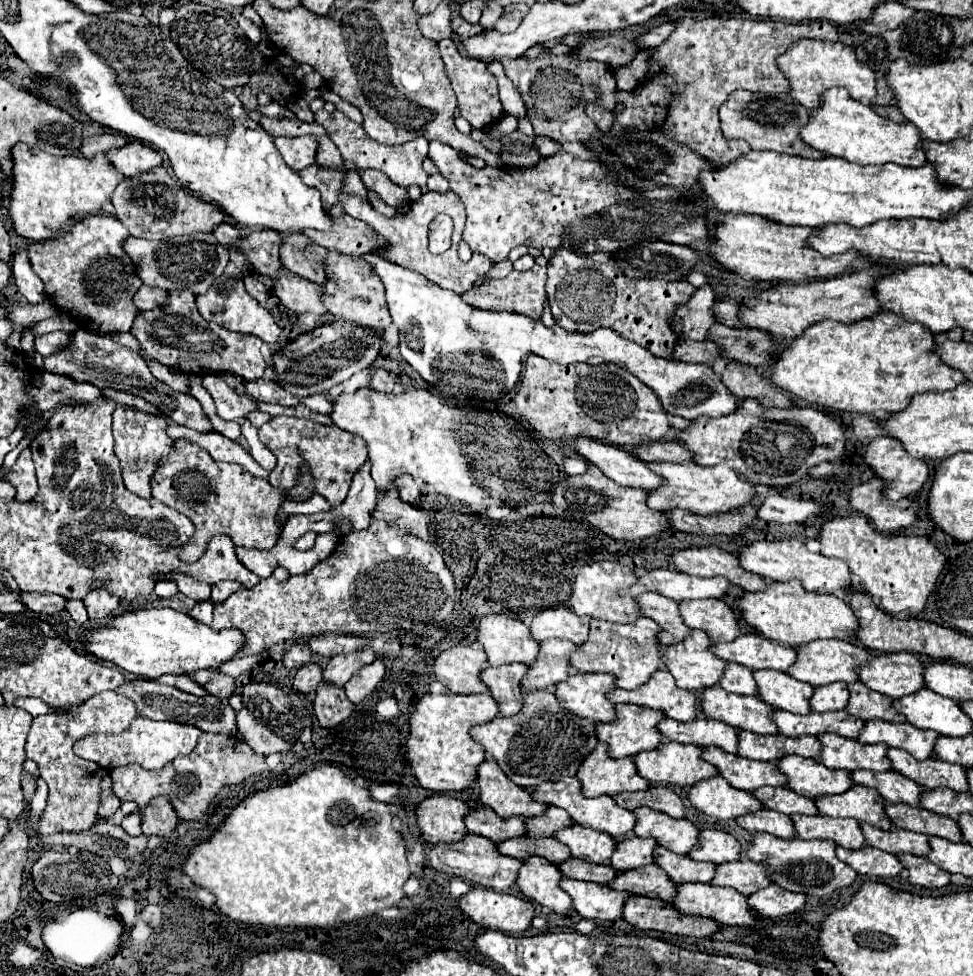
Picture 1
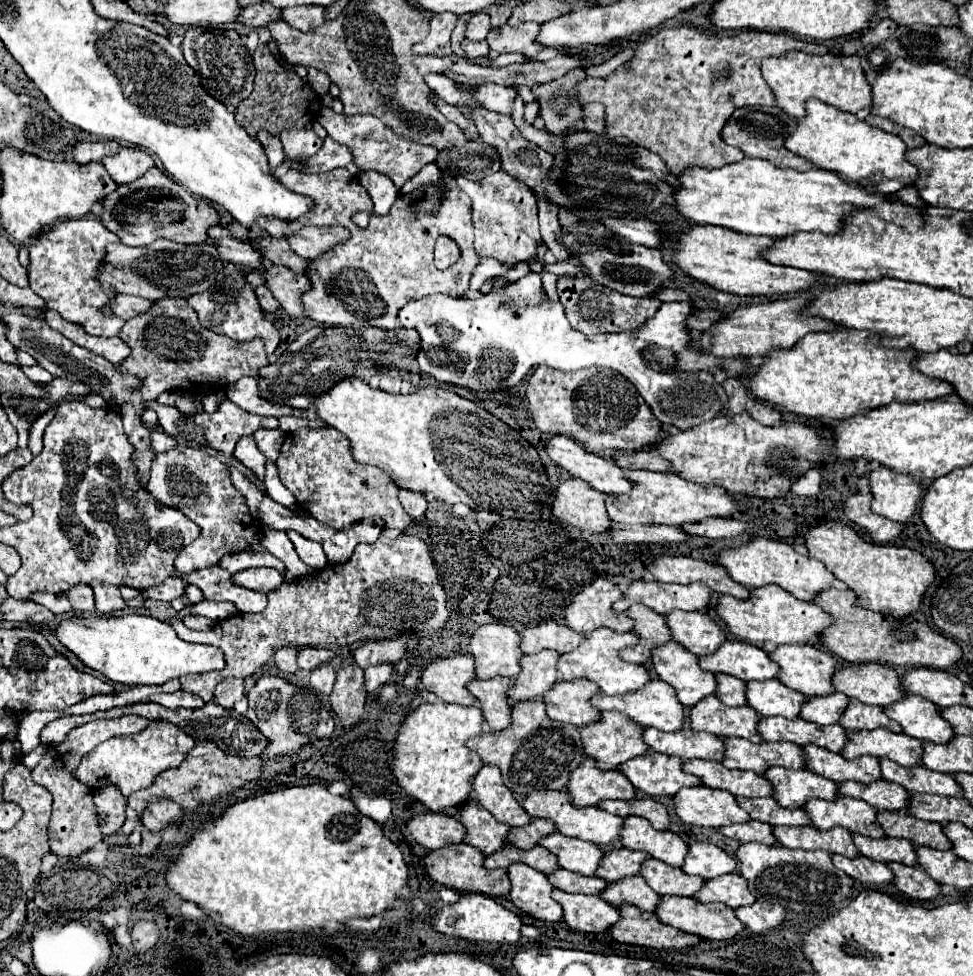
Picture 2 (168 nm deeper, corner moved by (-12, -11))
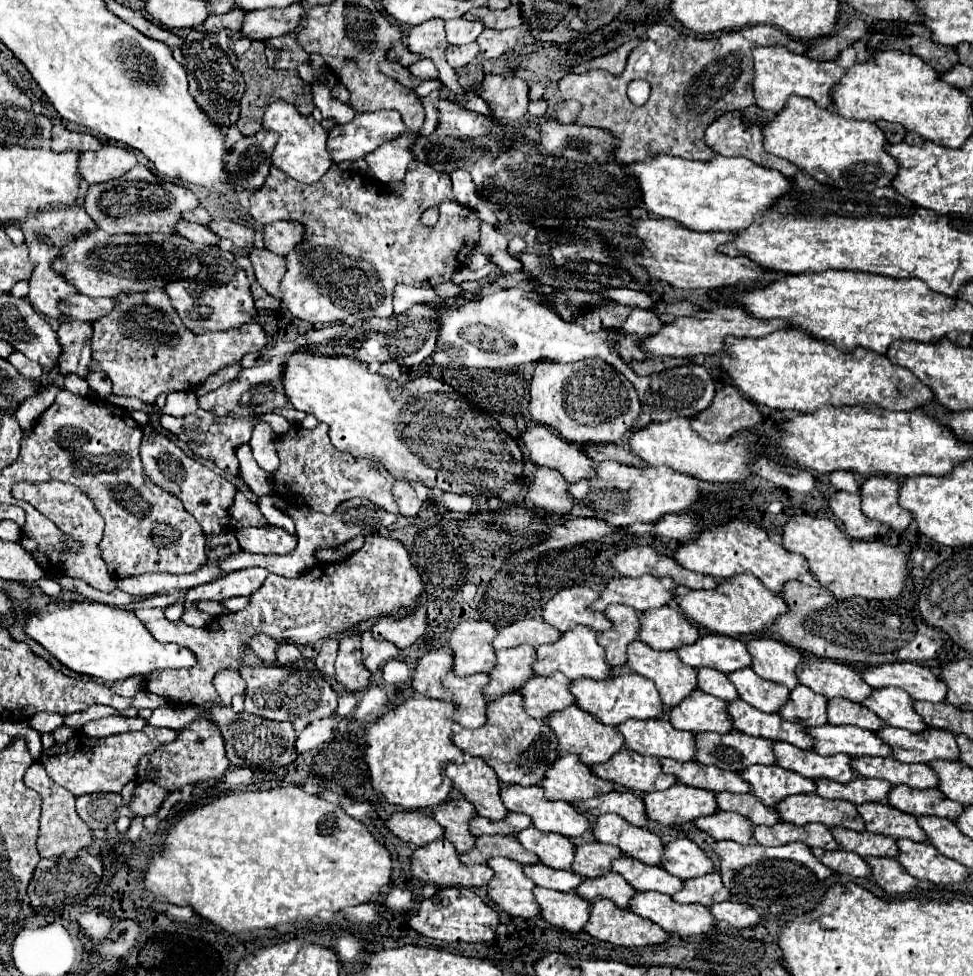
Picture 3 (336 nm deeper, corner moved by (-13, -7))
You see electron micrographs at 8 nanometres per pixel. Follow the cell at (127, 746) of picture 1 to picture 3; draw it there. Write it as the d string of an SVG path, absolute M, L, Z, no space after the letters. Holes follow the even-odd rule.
M146 725L140 731L128 731L110 737L84 737L76 733L68 743L54 745L52 749L44 751L40 763L46 767L48 775L76 797L86 793L120 793L122 787L136 779L138 761L142 757L152 755L160 745L172 743L178 737L178 731L166 727L152 727Z

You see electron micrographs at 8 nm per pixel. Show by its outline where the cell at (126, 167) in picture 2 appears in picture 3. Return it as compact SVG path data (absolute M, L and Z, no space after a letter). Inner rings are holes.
M104 145L100 151L86 151L78 161L82 179L88 183L104 183L118 179L132 167L136 167L138 157L134 151L118 145Z

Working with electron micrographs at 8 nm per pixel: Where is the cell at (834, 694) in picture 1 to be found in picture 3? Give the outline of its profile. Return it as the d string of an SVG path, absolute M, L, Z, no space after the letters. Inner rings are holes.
M796 687L790 693L788 703L780 709L778 715L782 715L788 721L796 721L808 727L826 725L826 703L828 699L824 695L818 695L810 691L808 687Z

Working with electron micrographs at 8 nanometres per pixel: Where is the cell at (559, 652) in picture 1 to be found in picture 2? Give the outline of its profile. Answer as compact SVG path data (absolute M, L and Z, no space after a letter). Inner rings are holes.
M541 651L535 655L521 657L521 671L513 677L513 687L505 693L511 701L541 699L541 695L557 681L555 663L559 653Z

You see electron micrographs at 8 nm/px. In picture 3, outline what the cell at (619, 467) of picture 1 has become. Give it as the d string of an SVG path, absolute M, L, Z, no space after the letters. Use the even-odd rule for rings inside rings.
M544 425L530 427L522 441L528 449L528 457L536 465L546 465L552 469L558 469L566 481L578 483L586 479L594 479L594 461L582 451L580 445L564 441L560 435L552 433Z

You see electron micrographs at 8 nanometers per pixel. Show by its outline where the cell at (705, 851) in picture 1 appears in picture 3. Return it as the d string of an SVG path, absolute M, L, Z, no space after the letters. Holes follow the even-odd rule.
M676 839L666 845L662 867L686 881L714 871L714 861L694 841Z

